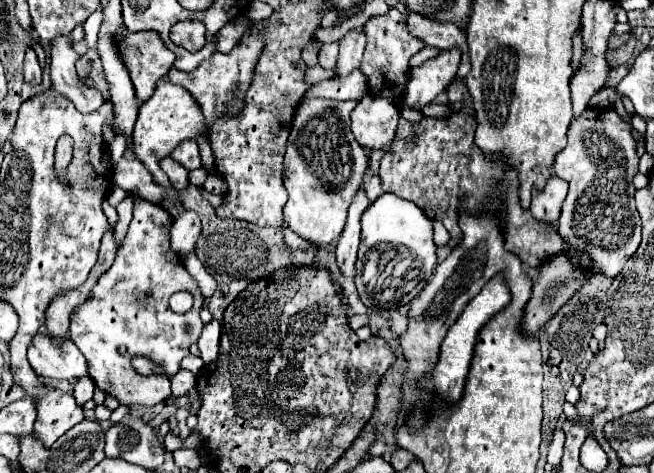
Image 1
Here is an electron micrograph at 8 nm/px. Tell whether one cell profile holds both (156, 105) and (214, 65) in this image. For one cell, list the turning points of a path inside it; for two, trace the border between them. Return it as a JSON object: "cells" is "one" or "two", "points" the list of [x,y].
{"cells":"two","points":[[165,78],[170,83],[183,87],[200,106],[201,114],[204,116],[203,131],[200,133],[200,136]]}

